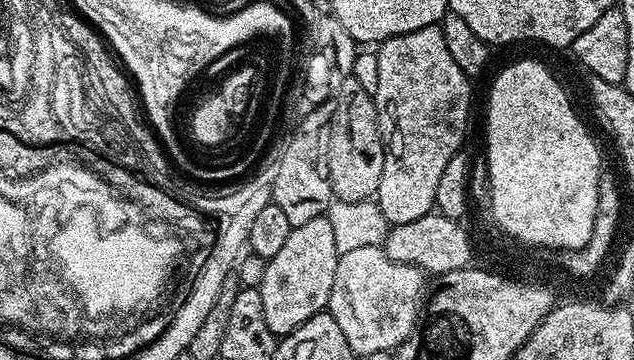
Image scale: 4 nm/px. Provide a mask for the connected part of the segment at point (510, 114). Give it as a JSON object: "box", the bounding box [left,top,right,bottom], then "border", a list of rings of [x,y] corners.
{"box":[485,59,605,251],"border":[[[519,59],[511,63],[491,83],[491,92],[487,95],[487,150],[485,156],[488,163],[489,185],[492,186],[492,217],[500,229],[520,244],[528,248],[554,248],[556,251],[579,251],[589,241],[593,233],[593,221],[597,217],[597,193],[599,192],[599,175],[605,169],[603,155],[595,144],[589,128],[583,124],[581,116],[575,112],[571,99],[559,79],[543,63],[535,59]]]}

